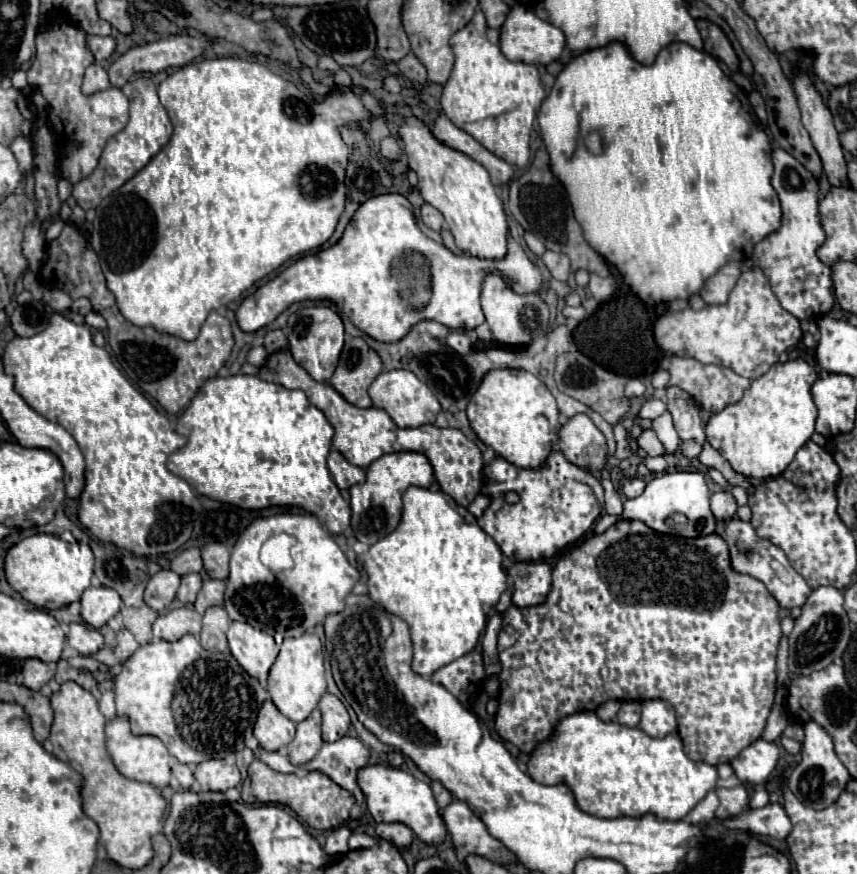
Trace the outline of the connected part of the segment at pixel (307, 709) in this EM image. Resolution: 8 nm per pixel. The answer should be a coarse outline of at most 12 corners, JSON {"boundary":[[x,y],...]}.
{"boundary":[[285,638],[267,692],[293,722],[327,692],[321,640]]}

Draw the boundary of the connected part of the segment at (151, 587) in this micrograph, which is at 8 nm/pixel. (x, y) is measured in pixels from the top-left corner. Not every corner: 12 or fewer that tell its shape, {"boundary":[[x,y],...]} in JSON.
{"boundary":[[157,572],[145,588],[145,602],[157,612],[175,598],[181,576]]}

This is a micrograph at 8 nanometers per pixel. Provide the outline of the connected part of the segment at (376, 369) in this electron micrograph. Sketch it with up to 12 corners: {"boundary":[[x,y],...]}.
{"boundary":[[349,338],[329,384],[353,406],[369,408],[383,370],[363,338]]}

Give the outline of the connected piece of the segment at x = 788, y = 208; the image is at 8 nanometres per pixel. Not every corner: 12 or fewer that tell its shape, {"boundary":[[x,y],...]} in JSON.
{"boundary":[[783,148],[771,184],[781,228],[753,264],[781,306],[819,320],[833,306],[815,176]]}

